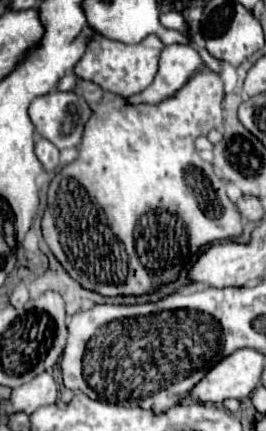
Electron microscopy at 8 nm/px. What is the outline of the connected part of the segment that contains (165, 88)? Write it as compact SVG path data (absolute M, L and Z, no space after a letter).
M169 45L163 49L159 59L159 71L155 81L139 95L131 97L131 103L159 103L165 97L171 97L185 81L197 71L205 67L203 59L191 45Z

